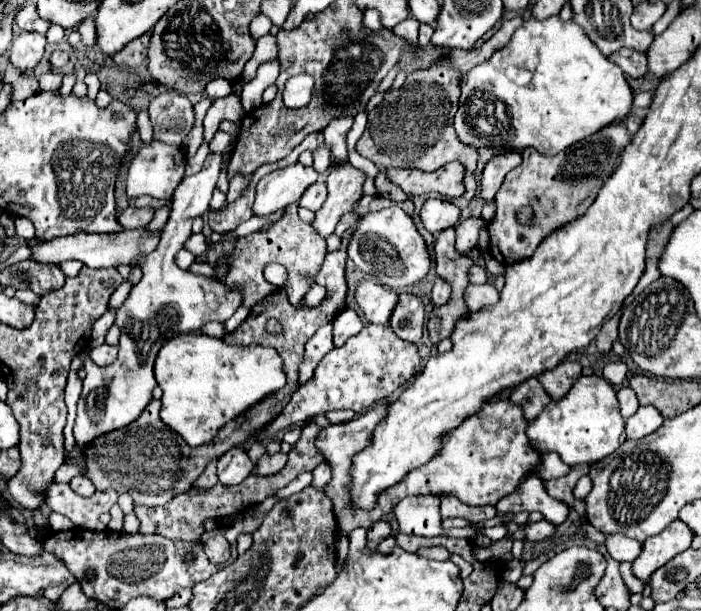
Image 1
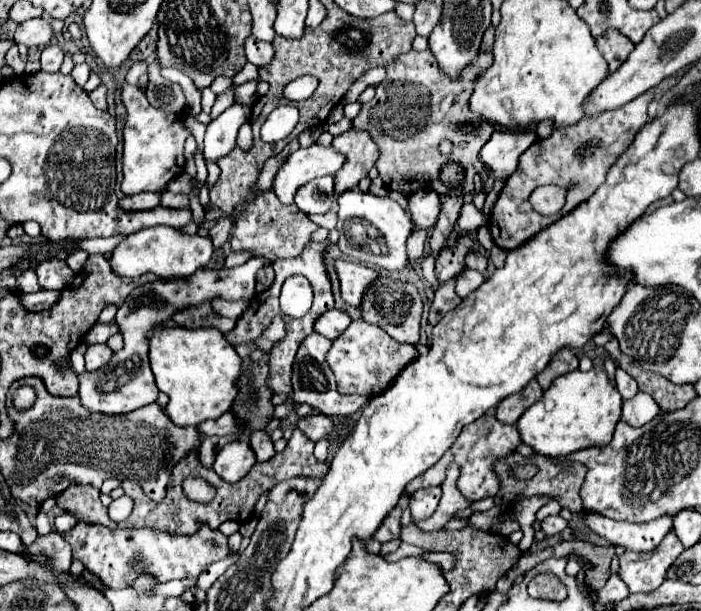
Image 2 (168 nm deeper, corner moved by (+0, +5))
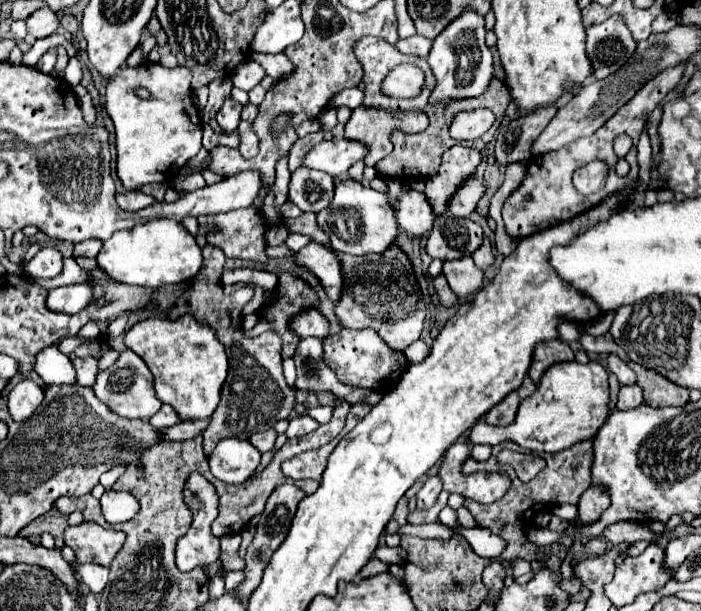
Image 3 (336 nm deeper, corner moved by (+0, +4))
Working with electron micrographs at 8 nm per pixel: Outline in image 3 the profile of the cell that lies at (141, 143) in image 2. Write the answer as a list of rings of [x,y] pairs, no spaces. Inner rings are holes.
[[[153,62],[135,68],[123,66],[107,82],[105,112],[115,124],[117,176],[127,190],[175,178],[179,170],[201,150],[203,128],[191,94],[191,72],[185,66],[165,68]],[[137,86],[147,88],[151,98],[137,98]]]

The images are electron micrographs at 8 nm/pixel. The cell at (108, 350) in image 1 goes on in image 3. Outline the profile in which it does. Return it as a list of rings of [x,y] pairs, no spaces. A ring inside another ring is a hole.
[[[75,358],[73,368],[77,374],[79,386],[93,386],[97,378],[97,358]]]

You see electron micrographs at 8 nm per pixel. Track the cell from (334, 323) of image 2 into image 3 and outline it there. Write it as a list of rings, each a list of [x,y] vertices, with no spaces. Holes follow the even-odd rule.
[[[303,310],[295,316],[291,316],[289,328],[299,338],[307,338],[307,336],[325,338],[327,332],[329,332],[329,322],[315,310]]]

